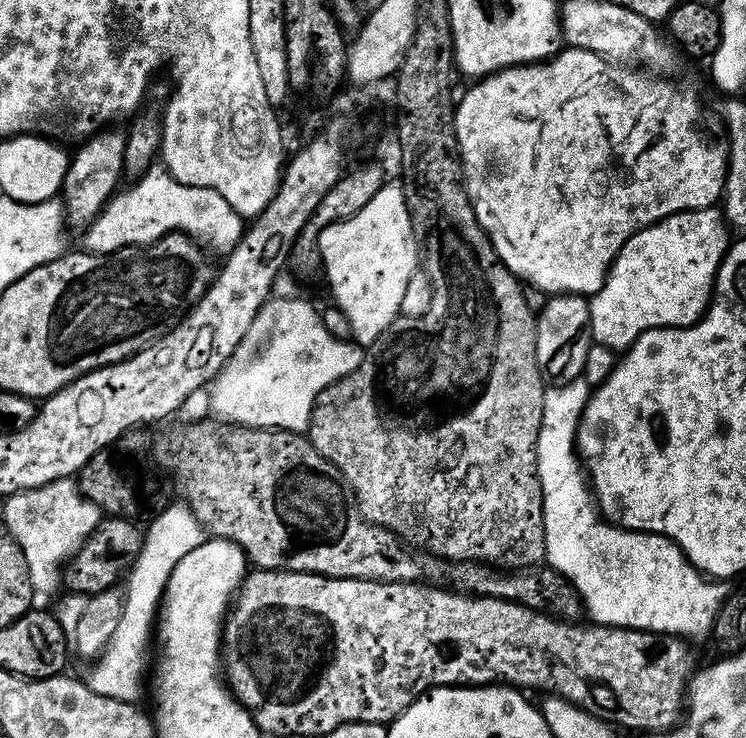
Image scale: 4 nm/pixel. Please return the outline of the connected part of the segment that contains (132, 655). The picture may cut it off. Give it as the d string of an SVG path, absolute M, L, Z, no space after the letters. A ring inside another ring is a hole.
M183 502L172 504L169 508L161 507L147 528L142 536L140 552L132 561L126 576L128 593L123 593L122 610L116 629L95 661L96 666L86 676L88 688L94 693L132 703L139 701L142 692L146 652L150 634L154 632L154 617L164 599L164 587L168 585L170 574L178 561L206 539L206 533L196 521L195 514Z

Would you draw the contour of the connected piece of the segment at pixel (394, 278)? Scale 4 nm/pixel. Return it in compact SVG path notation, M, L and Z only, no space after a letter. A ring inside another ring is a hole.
M386 182L374 194L366 206L348 219L337 220L321 230L320 252L323 260L323 275L328 275L328 284L336 295L336 304L348 315L348 324L356 332L365 332L375 338L391 326L400 316L402 294L406 294L412 277L418 272L418 241L412 230L410 200L399 183Z

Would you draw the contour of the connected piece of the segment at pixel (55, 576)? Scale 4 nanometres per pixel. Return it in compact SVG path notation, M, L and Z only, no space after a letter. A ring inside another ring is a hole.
M55 480L46 486L15 492L4 503L2 522L18 542L26 558L30 582L37 593L52 592L62 584L62 569L82 542L100 525L102 513L94 502L80 493L77 481Z

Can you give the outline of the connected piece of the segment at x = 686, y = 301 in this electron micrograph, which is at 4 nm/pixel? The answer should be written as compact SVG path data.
M715 207L699 208L667 216L657 224L635 232L622 246L604 277L604 285L588 300L591 339L613 350L626 350L651 328L687 328L704 315L716 283L716 272L730 243L726 221Z

